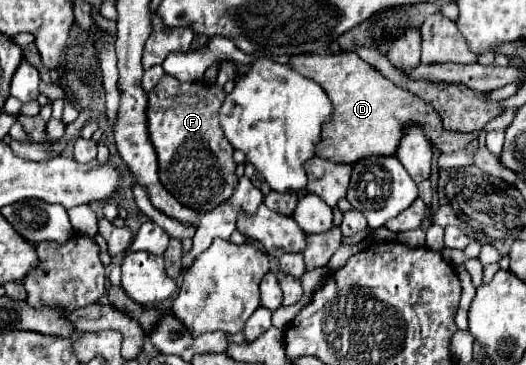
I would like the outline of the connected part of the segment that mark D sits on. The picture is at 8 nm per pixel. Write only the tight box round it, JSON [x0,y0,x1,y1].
[287,52,473,164]

